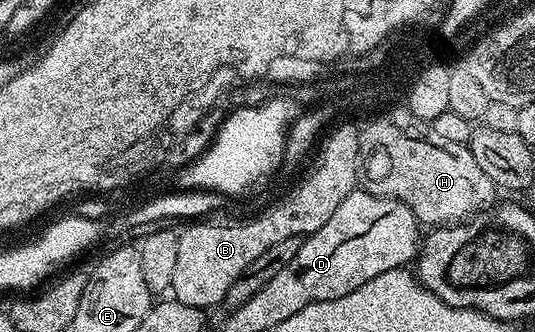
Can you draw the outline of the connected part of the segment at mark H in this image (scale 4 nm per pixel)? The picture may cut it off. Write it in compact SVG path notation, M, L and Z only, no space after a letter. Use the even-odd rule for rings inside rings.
M436 140L432 141L431 147L409 143L409 147L383 147L383 149L387 151L389 159L387 161L383 157L373 159L373 165L367 173L367 181L371 187L365 188L364 192L379 195L381 191L381 197L397 193L393 195L393 199L406 205L417 216L422 226L448 227L454 223L464 222L494 204L494 183L491 179L487 179L487 175L483 175L483 167L475 163L475 155L471 155L468 144L457 148L455 159L449 152L449 146Z

